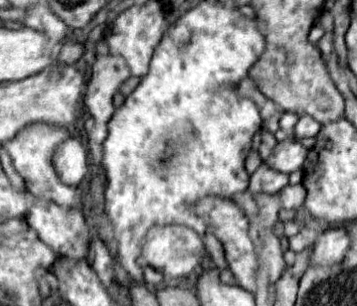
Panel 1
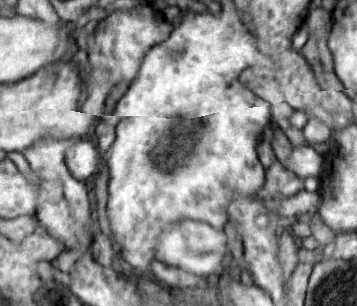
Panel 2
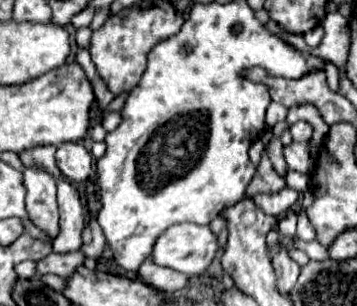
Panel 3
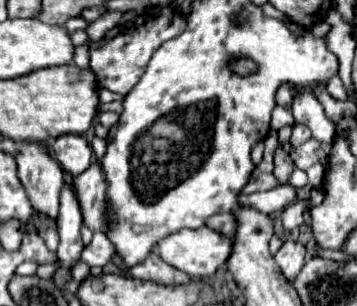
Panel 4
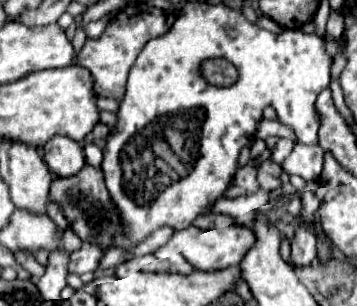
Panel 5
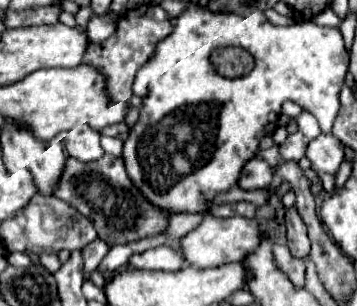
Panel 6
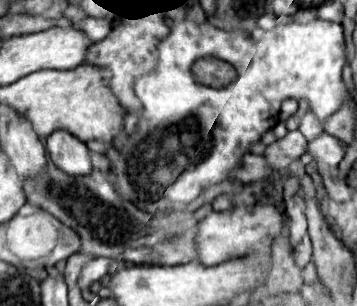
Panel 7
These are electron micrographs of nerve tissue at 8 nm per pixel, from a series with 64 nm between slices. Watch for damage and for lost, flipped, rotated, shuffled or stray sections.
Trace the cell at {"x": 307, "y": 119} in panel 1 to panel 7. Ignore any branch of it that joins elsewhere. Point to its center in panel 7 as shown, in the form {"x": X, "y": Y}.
{"x": 278, "y": 157}

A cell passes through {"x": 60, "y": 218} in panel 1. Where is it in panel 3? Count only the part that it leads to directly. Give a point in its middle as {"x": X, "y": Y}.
{"x": 41, "y": 202}

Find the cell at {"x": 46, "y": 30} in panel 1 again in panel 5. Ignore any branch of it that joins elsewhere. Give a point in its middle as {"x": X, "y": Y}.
{"x": 21, "y": 0}

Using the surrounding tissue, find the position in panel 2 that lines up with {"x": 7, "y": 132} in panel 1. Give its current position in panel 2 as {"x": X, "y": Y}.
{"x": 22, "y": 140}

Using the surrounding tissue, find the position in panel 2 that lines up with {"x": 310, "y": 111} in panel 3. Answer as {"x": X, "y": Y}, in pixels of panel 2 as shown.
{"x": 320, "y": 115}

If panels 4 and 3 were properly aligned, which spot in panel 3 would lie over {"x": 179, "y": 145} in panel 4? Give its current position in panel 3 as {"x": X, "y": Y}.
{"x": 181, "y": 146}

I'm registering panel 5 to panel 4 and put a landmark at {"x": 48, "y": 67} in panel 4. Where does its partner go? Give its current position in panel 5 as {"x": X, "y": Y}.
{"x": 43, "y": 72}

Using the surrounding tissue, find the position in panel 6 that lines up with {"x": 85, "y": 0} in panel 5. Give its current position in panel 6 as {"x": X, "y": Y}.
{"x": 89, "y": 1}

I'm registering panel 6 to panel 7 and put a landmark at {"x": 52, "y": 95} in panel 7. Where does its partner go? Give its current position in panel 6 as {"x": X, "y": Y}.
{"x": 58, "y": 96}

